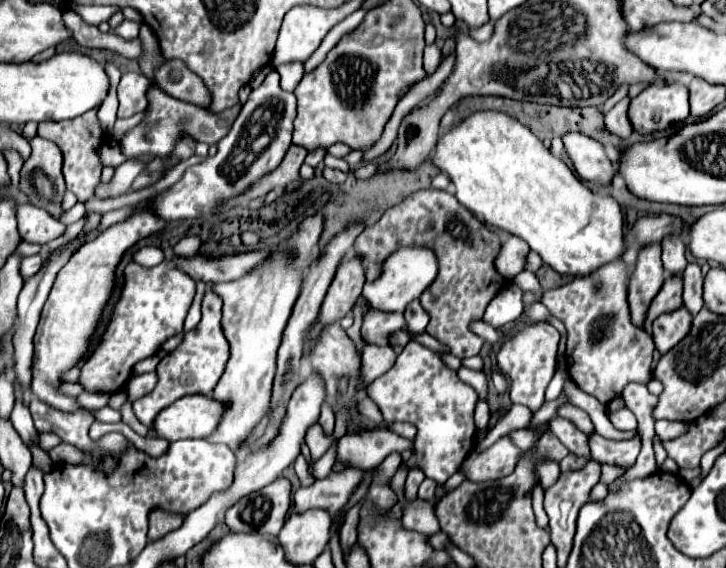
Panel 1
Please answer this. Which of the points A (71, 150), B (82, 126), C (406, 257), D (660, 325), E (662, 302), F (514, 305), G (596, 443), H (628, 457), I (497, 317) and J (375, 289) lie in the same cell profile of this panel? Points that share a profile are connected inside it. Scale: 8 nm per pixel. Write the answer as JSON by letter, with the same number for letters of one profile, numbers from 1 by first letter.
{"A":1,"B":1,"C":2,"D":3,"E":4,"F":5,"G":6,"H":6,"I":5,"J":2}

